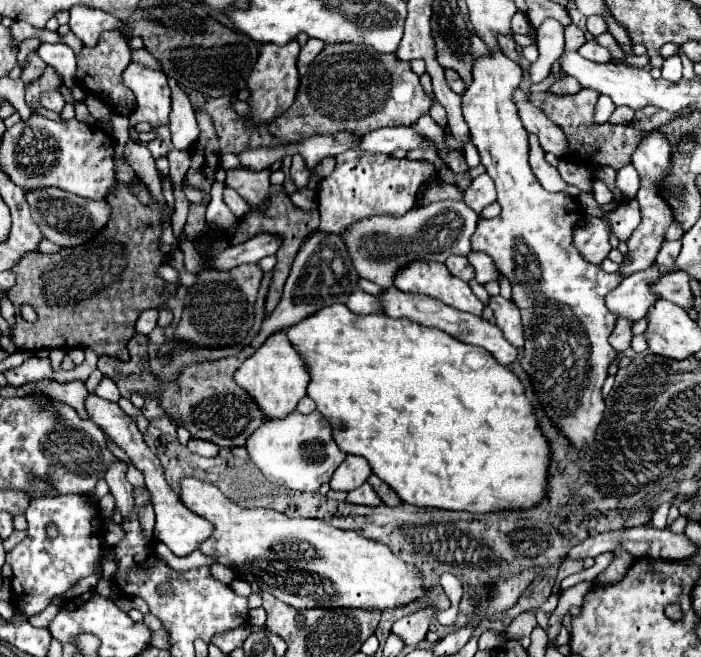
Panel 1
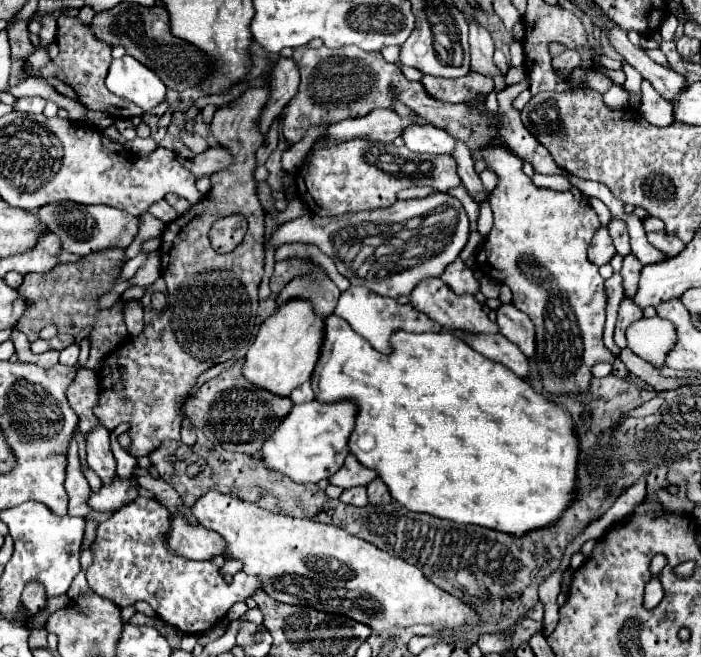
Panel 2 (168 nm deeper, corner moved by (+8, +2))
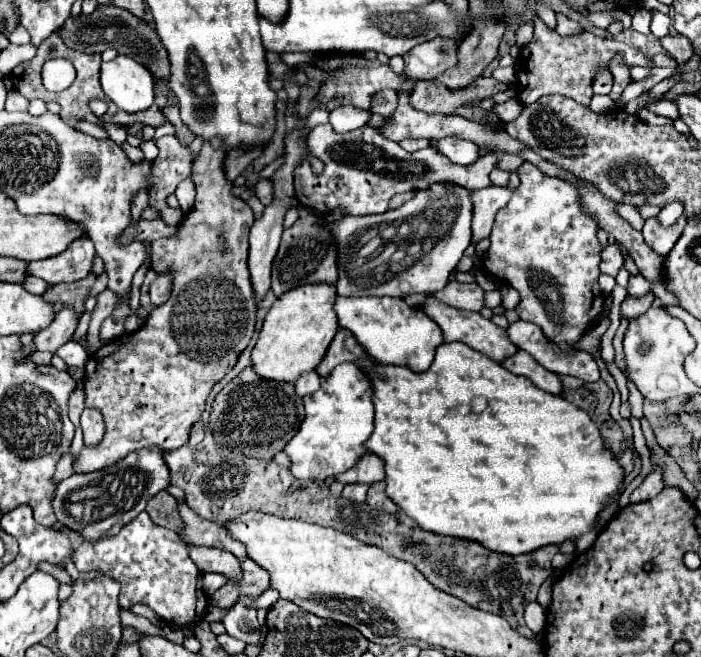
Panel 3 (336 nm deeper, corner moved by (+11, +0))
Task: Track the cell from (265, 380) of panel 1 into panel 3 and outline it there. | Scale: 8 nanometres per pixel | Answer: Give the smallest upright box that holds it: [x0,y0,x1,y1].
[252,283,338,383]

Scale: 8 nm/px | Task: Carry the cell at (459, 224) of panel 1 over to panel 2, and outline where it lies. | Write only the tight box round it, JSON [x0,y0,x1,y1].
[269,193,469,297]

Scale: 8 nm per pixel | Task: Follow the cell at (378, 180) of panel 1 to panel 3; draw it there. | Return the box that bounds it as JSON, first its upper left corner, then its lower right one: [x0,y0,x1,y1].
[296,123,498,215]

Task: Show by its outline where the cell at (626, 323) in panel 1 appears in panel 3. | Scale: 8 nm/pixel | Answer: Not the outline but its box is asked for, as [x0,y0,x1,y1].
[622,291,656,319]

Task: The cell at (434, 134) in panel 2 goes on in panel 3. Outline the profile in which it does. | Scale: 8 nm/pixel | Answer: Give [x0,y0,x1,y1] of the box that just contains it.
[436,137,480,165]

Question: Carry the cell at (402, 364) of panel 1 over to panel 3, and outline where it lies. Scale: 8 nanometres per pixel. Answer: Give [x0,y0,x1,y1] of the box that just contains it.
[316,329,624,555]

